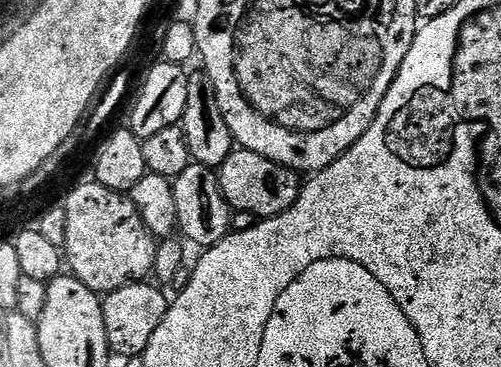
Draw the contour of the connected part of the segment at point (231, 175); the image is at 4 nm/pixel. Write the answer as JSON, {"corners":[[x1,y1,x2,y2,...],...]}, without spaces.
{"corners":[[235,147,228,155,228,159,224,159,224,163,218,166,216,172,220,183,220,191,230,205,231,210,235,214,251,213,254,219,275,217,291,209,296,203,298,196,302,194,302,186,304,184,303,178,295,169,284,167,272,159,264,159,264,155,256,155,256,151,248,151,241,147]]}

